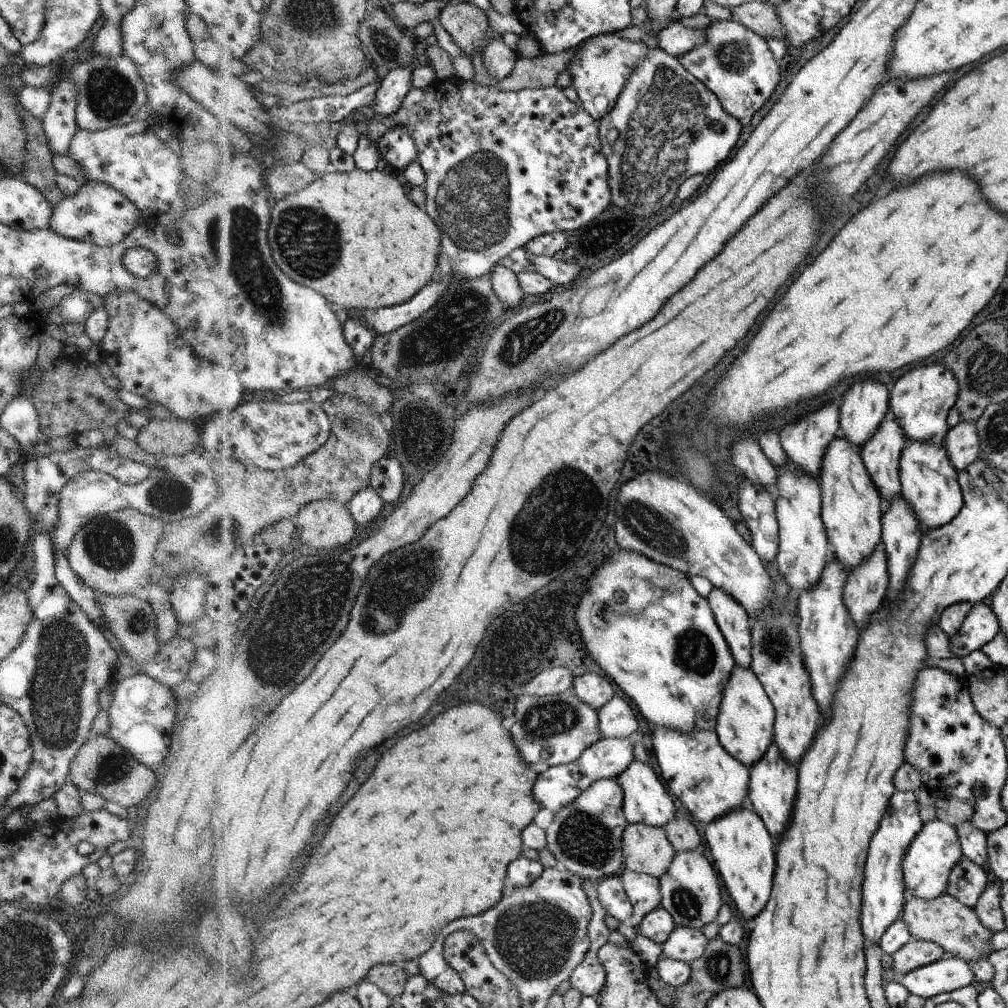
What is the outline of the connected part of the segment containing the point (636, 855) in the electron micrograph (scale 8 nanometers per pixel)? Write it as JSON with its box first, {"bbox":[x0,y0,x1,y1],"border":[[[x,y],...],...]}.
{"bbox":[623,824,675,879],"border":[[[628,824],[623,833],[623,869],[646,873],[659,879],[675,858],[663,827]]]}

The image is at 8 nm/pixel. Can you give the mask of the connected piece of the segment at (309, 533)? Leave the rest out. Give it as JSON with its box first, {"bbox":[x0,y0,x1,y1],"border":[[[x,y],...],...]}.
{"bbox":[297,500,358,550],"border":[[[322,500],[309,504],[298,516],[297,533],[300,534],[300,544],[308,544],[312,548],[332,550],[338,546],[350,544],[358,536],[358,522],[349,506],[344,506],[337,500]]]}

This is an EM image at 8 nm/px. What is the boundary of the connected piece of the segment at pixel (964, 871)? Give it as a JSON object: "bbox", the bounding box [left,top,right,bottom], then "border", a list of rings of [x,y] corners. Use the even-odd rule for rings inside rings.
{"bbox":[946,856,988,909],"border":[[[963,856],[952,869],[946,892],[959,899],[964,906],[974,909],[980,897],[983,896],[984,890],[988,888],[988,883],[984,868]]]}

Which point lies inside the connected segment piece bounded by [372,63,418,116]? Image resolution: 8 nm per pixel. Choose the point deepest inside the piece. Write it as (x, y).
(397, 85)

